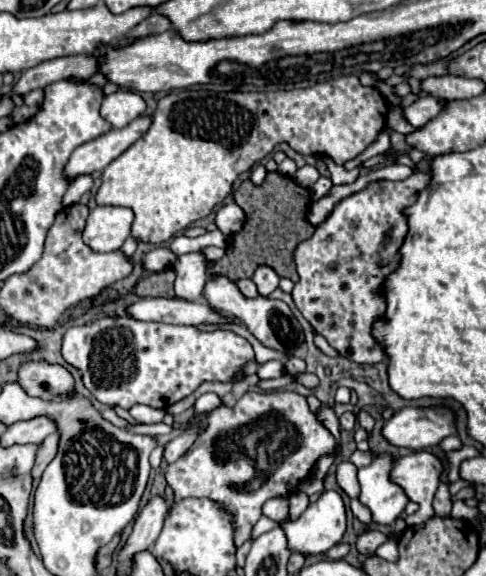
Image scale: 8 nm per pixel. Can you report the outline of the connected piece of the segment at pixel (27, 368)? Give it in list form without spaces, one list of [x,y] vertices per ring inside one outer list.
[[[24,363],[18,371],[18,383],[28,395],[40,399],[56,399],[62,395],[68,399],[68,395],[74,391],[72,375],[62,365],[50,363]]]

